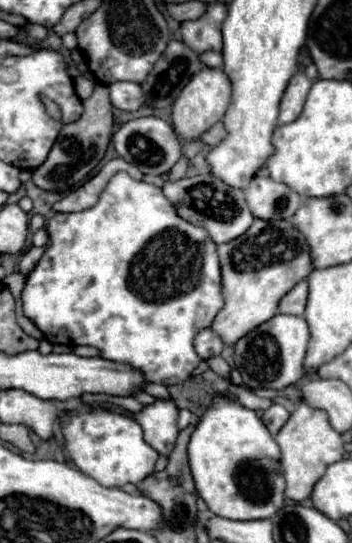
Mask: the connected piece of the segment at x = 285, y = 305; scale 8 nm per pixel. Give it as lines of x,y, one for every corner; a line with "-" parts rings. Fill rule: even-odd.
299,281
281,301
279,301
279,313
289,315
303,315
307,303
307,281

